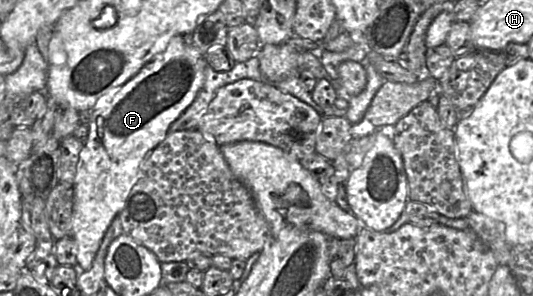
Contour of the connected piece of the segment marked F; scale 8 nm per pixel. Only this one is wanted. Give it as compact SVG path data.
M188 36L173 37L163 53L148 62L133 78L102 95L95 103L73 182L74 204L72 238L76 244L77 263L83 271L92 267L102 239L113 219L123 210L136 184L140 169L155 147L161 143L170 125L191 105L205 80L205 58L191 45Z

